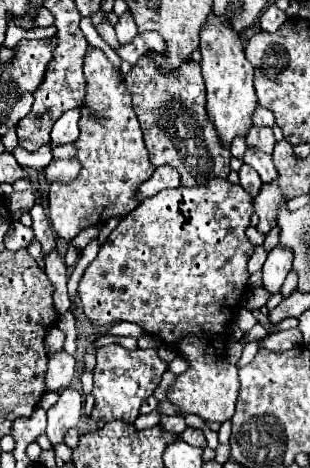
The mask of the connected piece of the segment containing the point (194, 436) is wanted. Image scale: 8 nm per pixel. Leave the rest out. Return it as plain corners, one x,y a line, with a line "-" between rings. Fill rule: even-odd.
193,427
185,429
185,431
181,433
181,439
187,441
187,443
191,443
191,445
197,445
197,447
205,447
205,445
207,445
203,431
201,431
201,429
193,429

